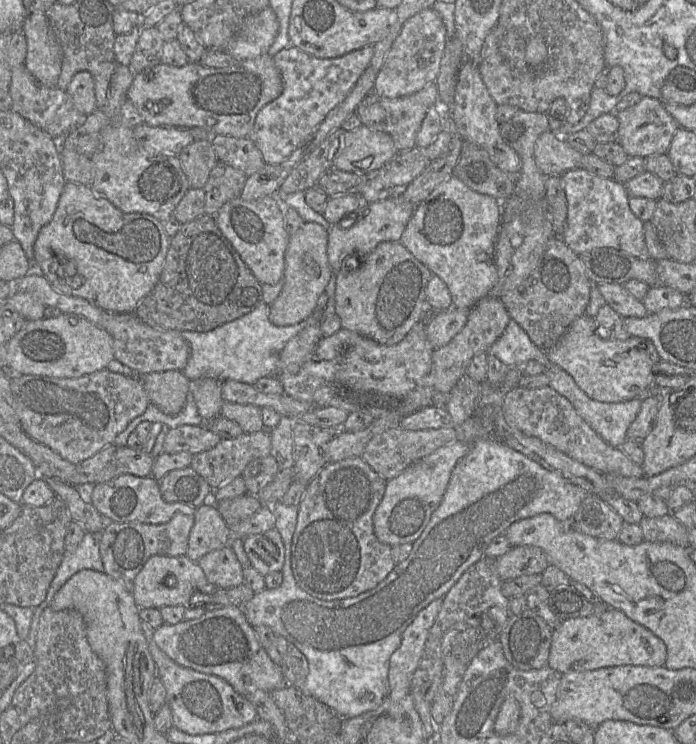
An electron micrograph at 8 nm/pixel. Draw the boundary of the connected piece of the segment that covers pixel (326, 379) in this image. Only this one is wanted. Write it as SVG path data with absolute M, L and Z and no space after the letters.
M423 322L416 323L402 341L400 341L399 343L395 345L390 345L390 346L380 344L377 341L371 338L365 337L357 332L350 331L347 329L340 329L336 333L330 335L329 337L323 337L319 341L315 351L308 358L308 360L301 366L300 370L297 373L295 374L278 373L276 374L276 377L279 379L280 383L282 384L284 388L284 394L301 401L310 402L314 404L314 406L317 408L337 407L337 408L347 411L348 413L363 412L363 413L370 414L374 419L382 418L386 420L396 420L396 422L398 422L403 417L419 409L422 409L424 407L428 407L428 406L445 407L445 404L449 397L449 393L440 393L436 391L432 386L429 386L426 384L426 377L429 374L430 369L431 369L432 355L433 355L434 350L435 348L430 344L430 342L427 339Z

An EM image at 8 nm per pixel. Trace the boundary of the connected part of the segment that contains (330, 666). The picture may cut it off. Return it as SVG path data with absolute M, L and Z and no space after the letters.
M491 435L480 437L470 444L470 449L468 453L455 466L452 472L449 485L438 509L433 513L429 524L427 525L421 536L413 543L413 549L409 557L404 562L397 564L395 569L376 588L362 593L356 597L333 601L320 600L304 591L296 583L292 571L292 544L294 532L297 525L299 508L298 506L285 505L281 501L276 502L272 504L272 508L276 516L275 527L281 534L285 547L285 562L282 569L283 582L278 588L266 588L256 593L253 599L242 607L243 612L251 626L253 626L254 628L262 625L269 627L275 633L275 635L284 637L290 644L293 644L295 647L297 647L297 649L299 649L307 658L309 673L306 677L304 689L302 691L303 693L307 693L313 698L319 700L320 702L325 704L330 710L332 710L334 713L338 714L343 718L353 718L360 716L366 712L377 709L382 704L385 697L388 695L388 670L390 658L400 646L402 635L406 628L414 621L417 615L431 602L437 599L443 599L445 595L451 590L451 588L458 582L461 576L472 565L476 564L485 557L485 551L488 545L495 537L505 535L506 530L512 523L525 518L534 517L541 513L551 514L557 520L572 525L574 515L587 495L588 492L586 490L574 485L572 482L565 479L558 472L546 469L541 464L531 460L519 451L508 447L507 445L500 442Z

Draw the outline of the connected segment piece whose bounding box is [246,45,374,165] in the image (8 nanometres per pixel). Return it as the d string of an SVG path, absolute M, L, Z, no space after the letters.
M290 45L272 57L280 73L283 90L278 98L266 104L258 112L253 127L246 137L259 150L265 164L280 164L290 157L315 131L327 114L347 97L370 64L373 53L373 45L369 45L336 58L317 58Z

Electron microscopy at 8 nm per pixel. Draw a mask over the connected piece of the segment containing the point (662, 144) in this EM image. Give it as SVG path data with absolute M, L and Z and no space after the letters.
M644 96L634 106L618 113L618 140L626 154L646 158L651 155L666 154L675 132L680 127L667 112L662 99Z

